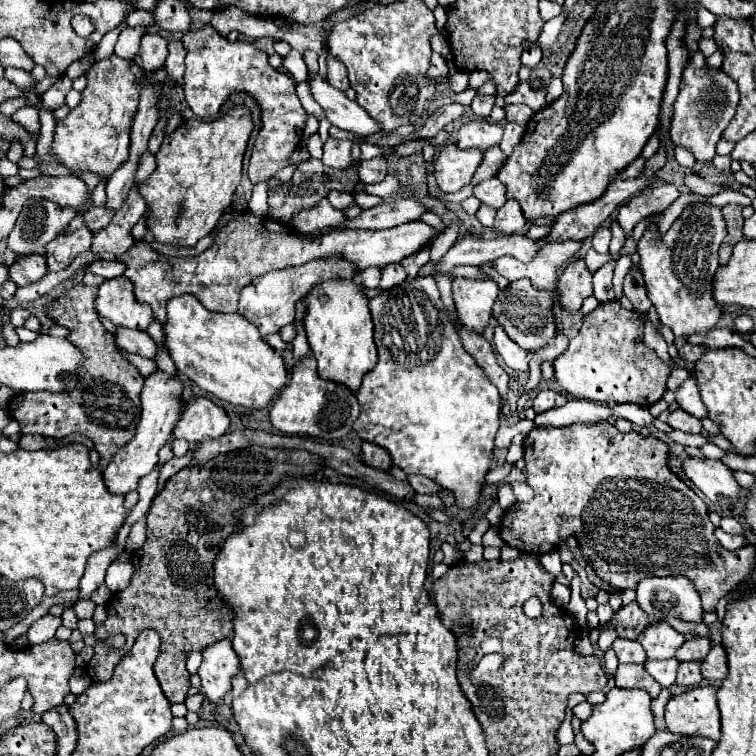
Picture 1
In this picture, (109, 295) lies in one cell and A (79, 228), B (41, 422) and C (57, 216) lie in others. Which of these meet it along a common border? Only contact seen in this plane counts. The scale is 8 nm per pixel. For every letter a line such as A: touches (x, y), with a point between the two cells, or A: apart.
A: apart
B: touches (94, 303)
C: apart

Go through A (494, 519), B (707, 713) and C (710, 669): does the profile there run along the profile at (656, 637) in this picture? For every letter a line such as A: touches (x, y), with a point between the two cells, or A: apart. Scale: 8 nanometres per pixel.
A: apart
B: apart
C: apart

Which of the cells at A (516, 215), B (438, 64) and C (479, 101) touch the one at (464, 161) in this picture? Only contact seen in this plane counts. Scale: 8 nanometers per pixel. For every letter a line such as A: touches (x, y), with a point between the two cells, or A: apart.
A: apart
B: apart
C: apart

